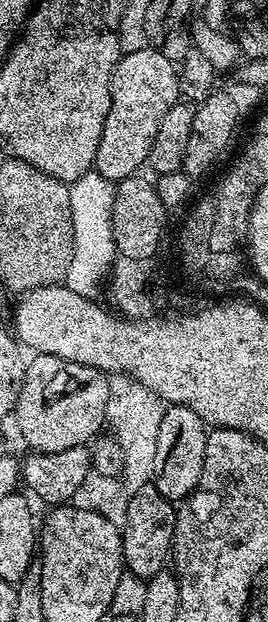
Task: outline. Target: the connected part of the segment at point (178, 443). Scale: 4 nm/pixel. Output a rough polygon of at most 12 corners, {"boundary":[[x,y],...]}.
{"boundary":[[168,406],[157,433],[153,486],[182,501],[205,465],[208,424]]}

